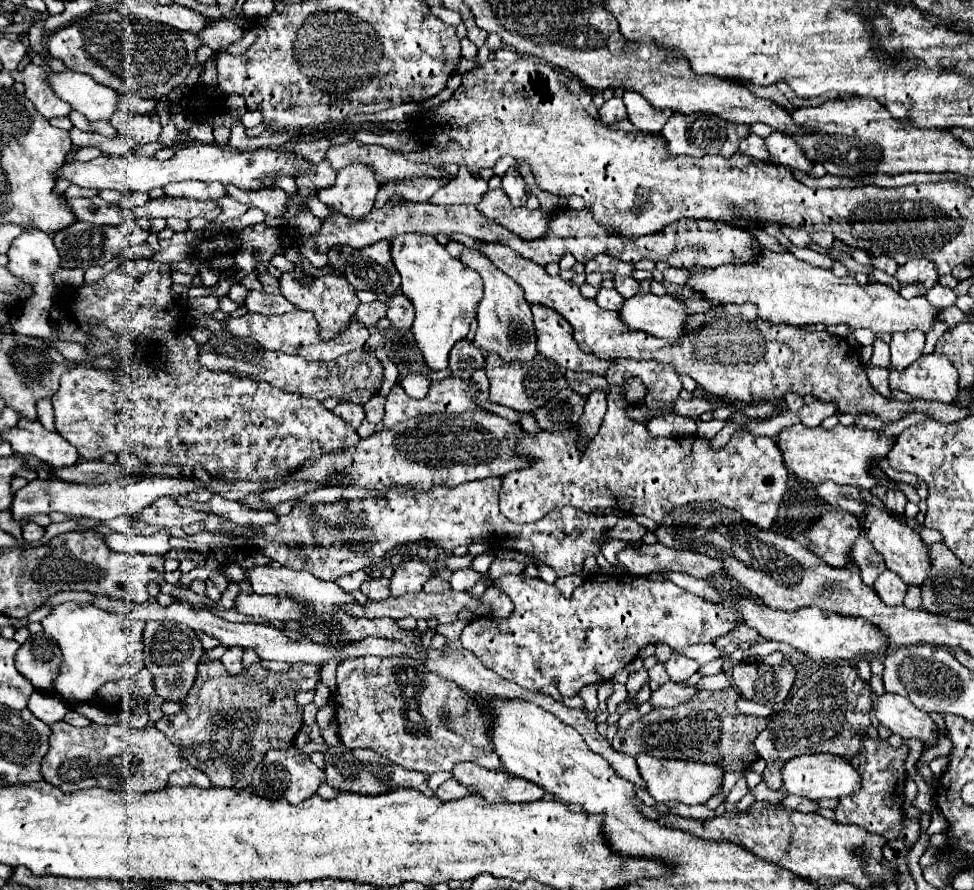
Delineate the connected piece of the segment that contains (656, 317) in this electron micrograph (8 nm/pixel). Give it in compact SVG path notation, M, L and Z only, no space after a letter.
M637 292L637 296L627 298L617 312L627 328L643 330L651 336L667 338L671 342L683 336L681 324L689 316L677 298L669 294L657 296L651 292Z

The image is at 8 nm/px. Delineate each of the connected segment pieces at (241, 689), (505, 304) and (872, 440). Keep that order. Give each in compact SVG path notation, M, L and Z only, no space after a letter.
M201 660L197 668L195 688L185 698L185 710L175 716L163 716L155 726L181 748L181 756L211 778L213 786L221 788L247 788L255 766L265 758L271 748L287 748L293 744L295 734L303 726L303 708L295 702L295 694L311 690L319 682L319 666L293 664L287 672L271 672L261 664L253 664L239 676L229 676L219 660Z
M465 248L461 254L461 260L479 272L479 276L485 282L485 296L477 310L477 334L475 334L475 346L485 352L499 354L505 362L529 362L537 354L537 334L533 328L533 316L529 310L529 302L523 298L521 286L513 278L509 278L505 272L501 272L487 256L473 248Z
M793 424L777 436L777 446L783 452L785 466L793 470L799 478L809 480L813 484L821 482L837 482L837 484L851 484L865 490L871 490L877 484L883 484L883 480L873 476L875 468L881 468L881 458L889 454L889 448L893 448L895 438L885 436L877 430L863 430L857 426L843 426L837 424L831 430L807 428L803 424Z

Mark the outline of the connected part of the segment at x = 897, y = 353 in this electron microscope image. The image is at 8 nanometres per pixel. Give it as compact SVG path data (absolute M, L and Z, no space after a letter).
M911 330L911 332L897 332L889 344L891 348L891 368L907 368L917 358L921 358L925 346L925 334Z

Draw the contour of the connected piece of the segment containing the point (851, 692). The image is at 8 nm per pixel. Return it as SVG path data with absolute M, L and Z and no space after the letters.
M825 664L815 668L801 686L767 718L767 728L757 736L755 748L759 756L767 762L763 780L773 790L783 790L781 766L797 754L809 752L829 752L853 758L859 754L861 740L855 740L871 720L871 696L863 680L857 678L857 670L849 664Z

